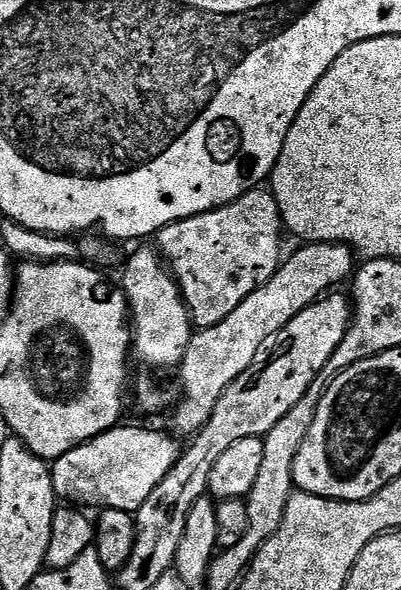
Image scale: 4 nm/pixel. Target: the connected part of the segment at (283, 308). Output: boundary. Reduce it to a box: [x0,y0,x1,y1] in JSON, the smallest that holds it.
[171,243,357,437]

